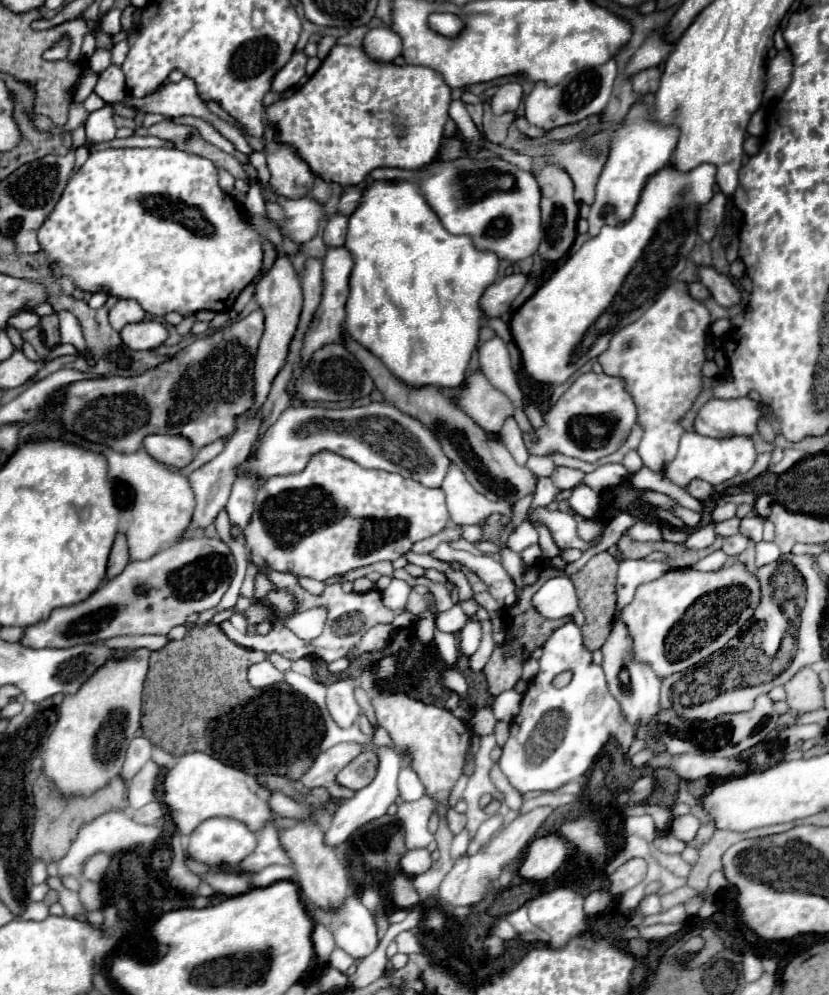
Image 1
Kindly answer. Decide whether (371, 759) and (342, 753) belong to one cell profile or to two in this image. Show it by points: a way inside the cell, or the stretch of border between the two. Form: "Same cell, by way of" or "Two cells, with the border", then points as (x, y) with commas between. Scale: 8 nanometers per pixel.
Two cells, with the border (356, 791), (339, 786), (335, 782), (335, 778), (347, 764), (350, 764), (359, 754), (362, 754), (367, 749), (367, 746)

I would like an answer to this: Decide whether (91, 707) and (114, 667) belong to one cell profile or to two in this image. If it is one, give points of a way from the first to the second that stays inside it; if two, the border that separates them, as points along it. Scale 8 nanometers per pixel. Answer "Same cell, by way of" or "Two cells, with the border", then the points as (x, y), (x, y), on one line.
Same cell, by way of (106, 687)

